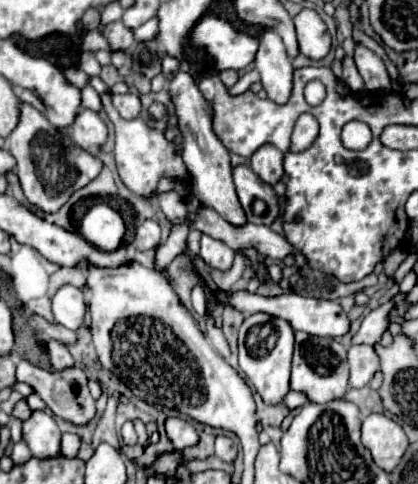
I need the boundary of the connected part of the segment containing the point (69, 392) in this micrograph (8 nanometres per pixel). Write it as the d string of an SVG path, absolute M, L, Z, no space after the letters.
M20 360L18 370L16 370L16 380L28 384L34 390L34 394L38 394L44 400L46 408L54 416L58 416L70 424L84 426L96 416L96 400L92 398L92 394L88 390L86 372L78 366L70 366L70 368L64 368L60 372L48 372L48 370L42 370L38 366L32 366L26 360Z

